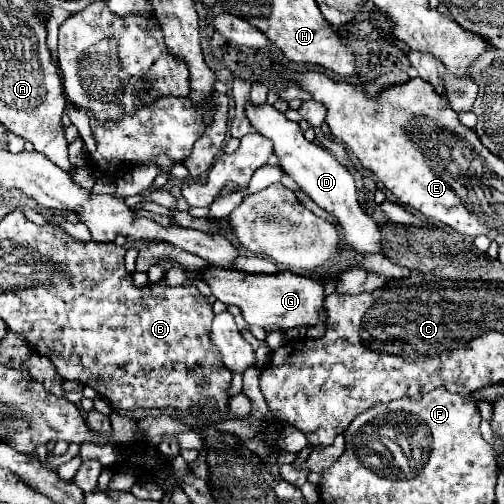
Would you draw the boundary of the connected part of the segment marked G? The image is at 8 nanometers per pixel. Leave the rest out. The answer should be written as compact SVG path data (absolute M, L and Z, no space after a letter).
M209 266L201 270L201 280L211 288L211 294L219 302L239 306L249 326L281 326L283 330L287 330L299 324L311 326L317 320L325 320L323 284L289 270L277 274L247 274Z

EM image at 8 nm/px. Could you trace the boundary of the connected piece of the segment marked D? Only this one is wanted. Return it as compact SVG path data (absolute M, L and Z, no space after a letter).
M251 102L245 106L247 110L247 118L251 120L251 124L257 128L259 134L267 136L269 140L273 140L275 146L275 156L279 158L279 166L299 184L299 188L323 210L327 210L331 216L337 218L337 226L343 232L343 240L347 242L349 250L367 256L367 254L383 254L383 240L381 240L381 228L379 224L373 220L373 216L369 216L359 202L357 196L357 186L353 176L349 174L349 170L339 164L331 152L327 152L325 148L307 142L303 138L303 132L299 130L297 122L291 122L285 118L285 114L277 112L273 106L263 104L259 108L255 108Z

